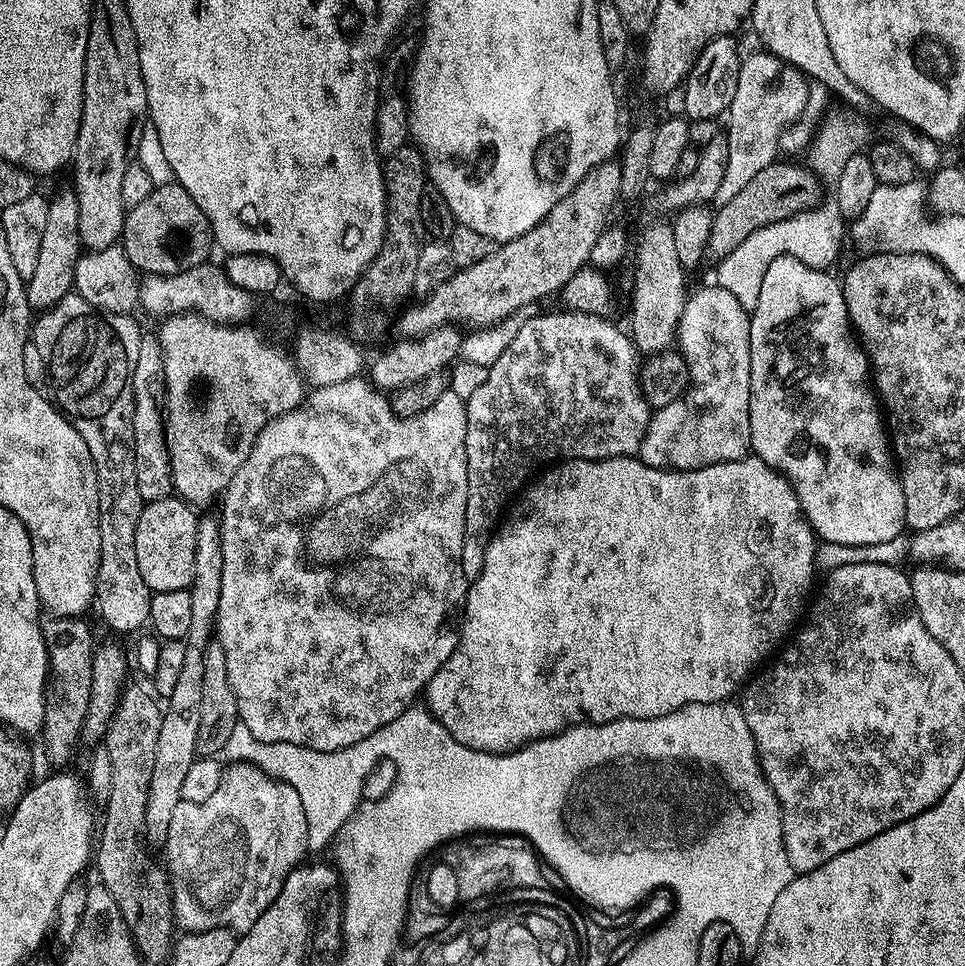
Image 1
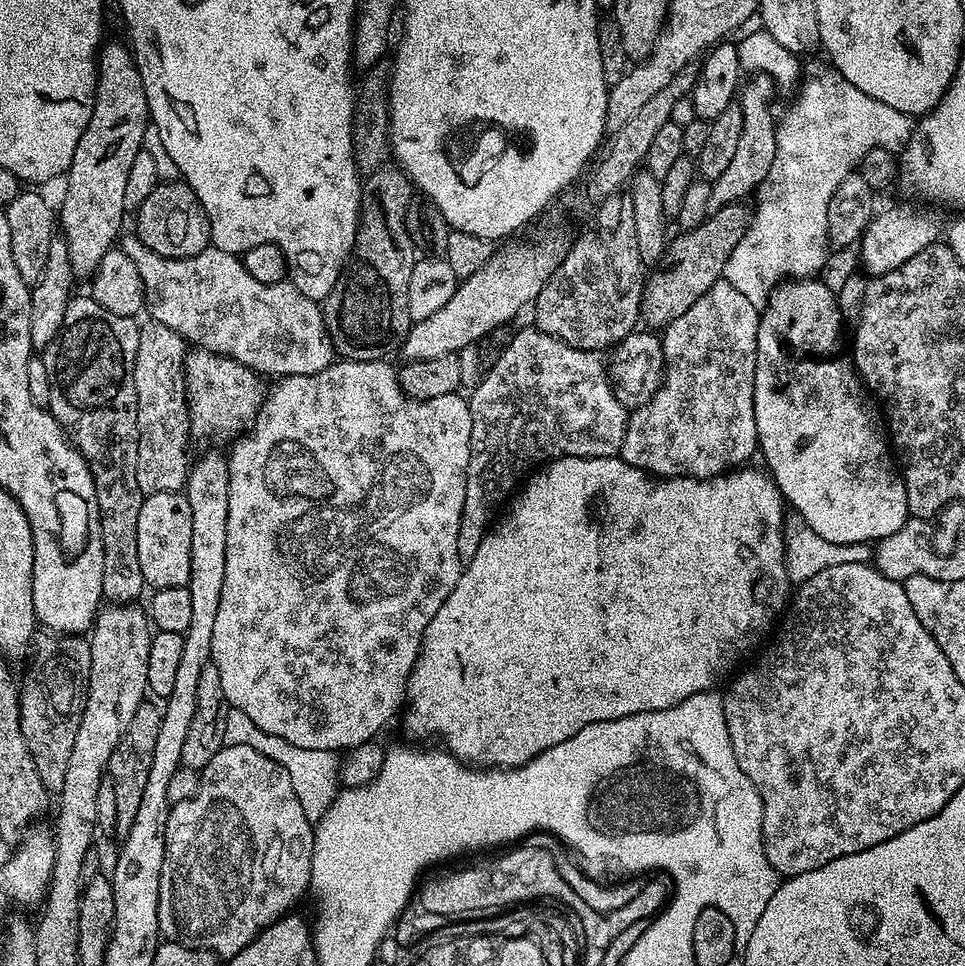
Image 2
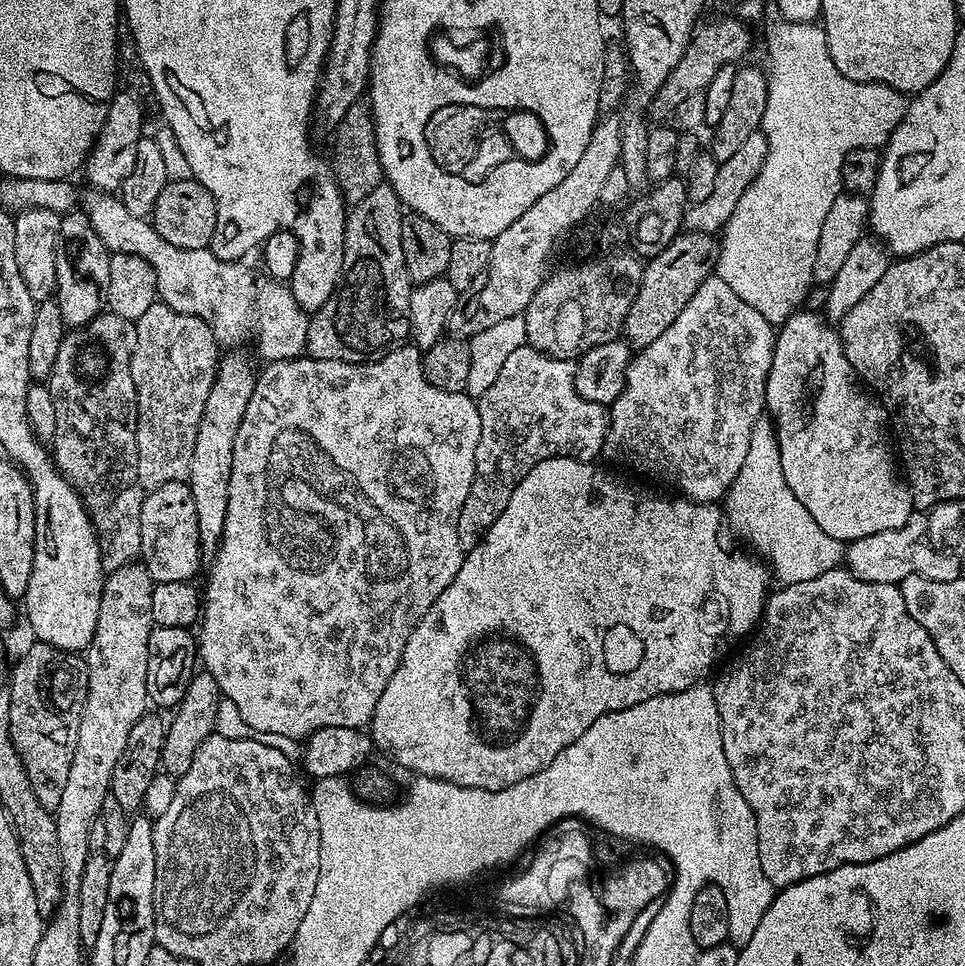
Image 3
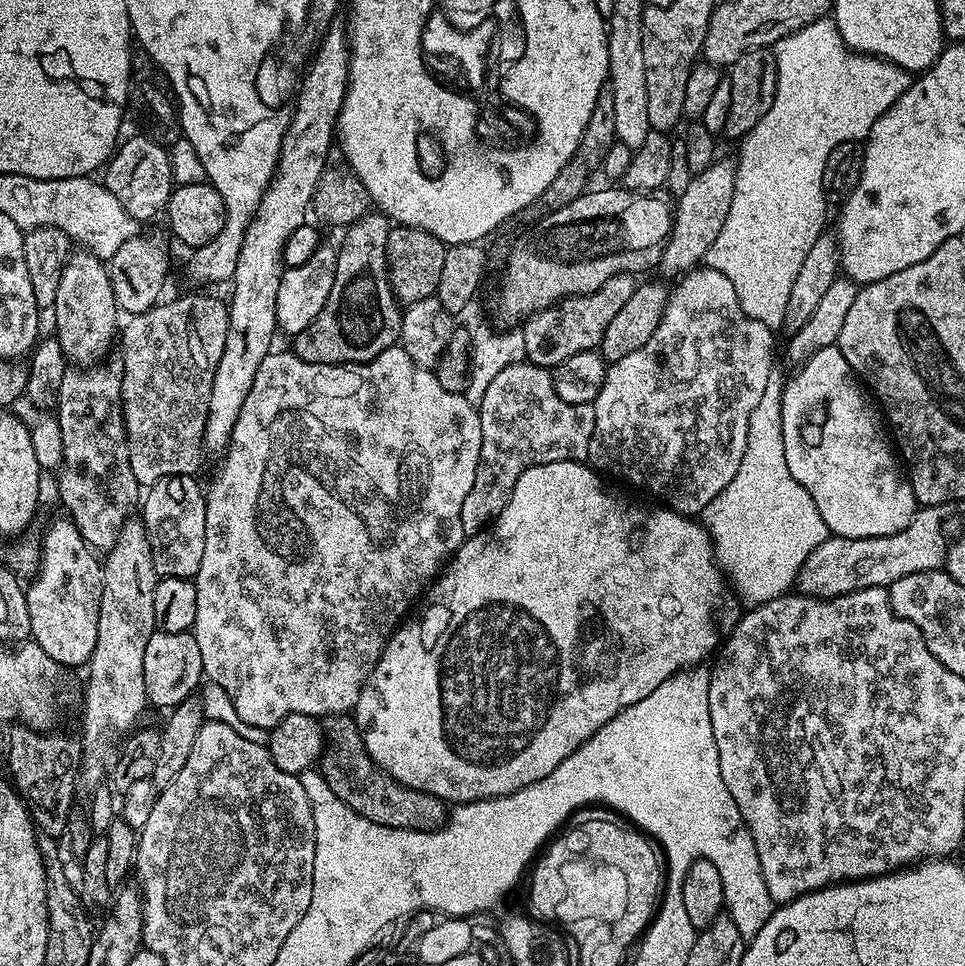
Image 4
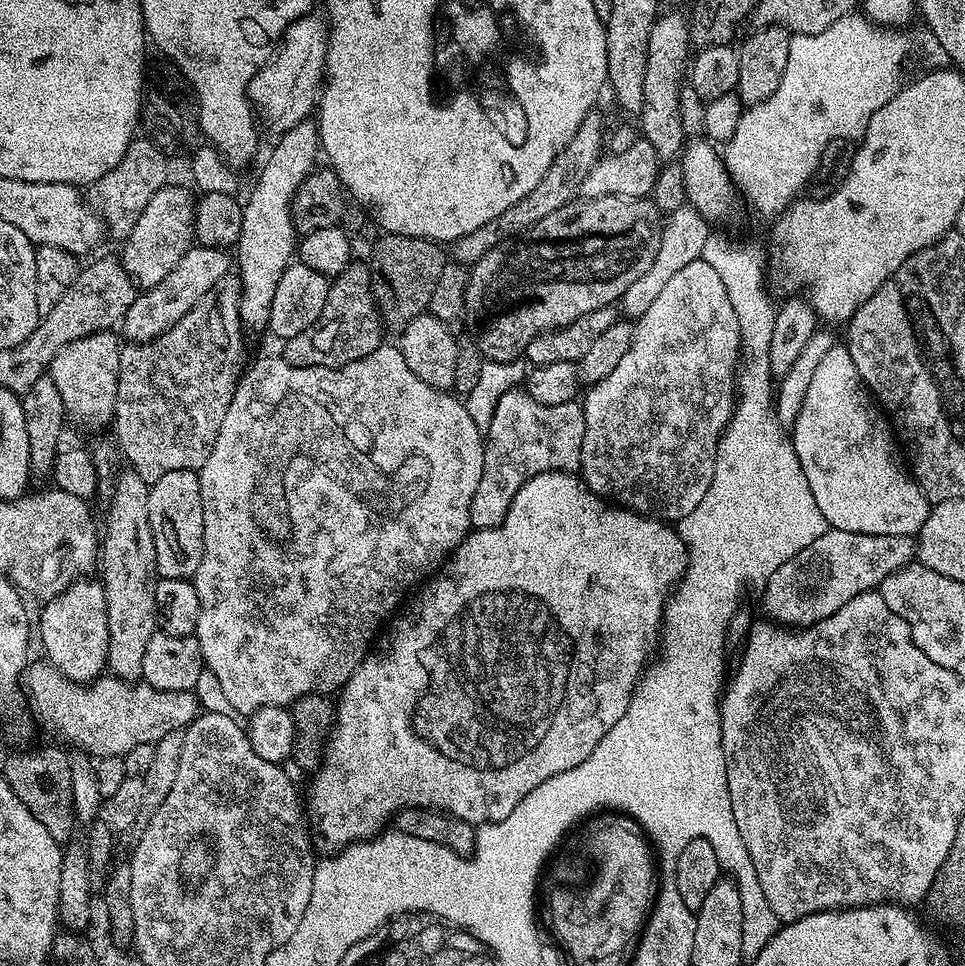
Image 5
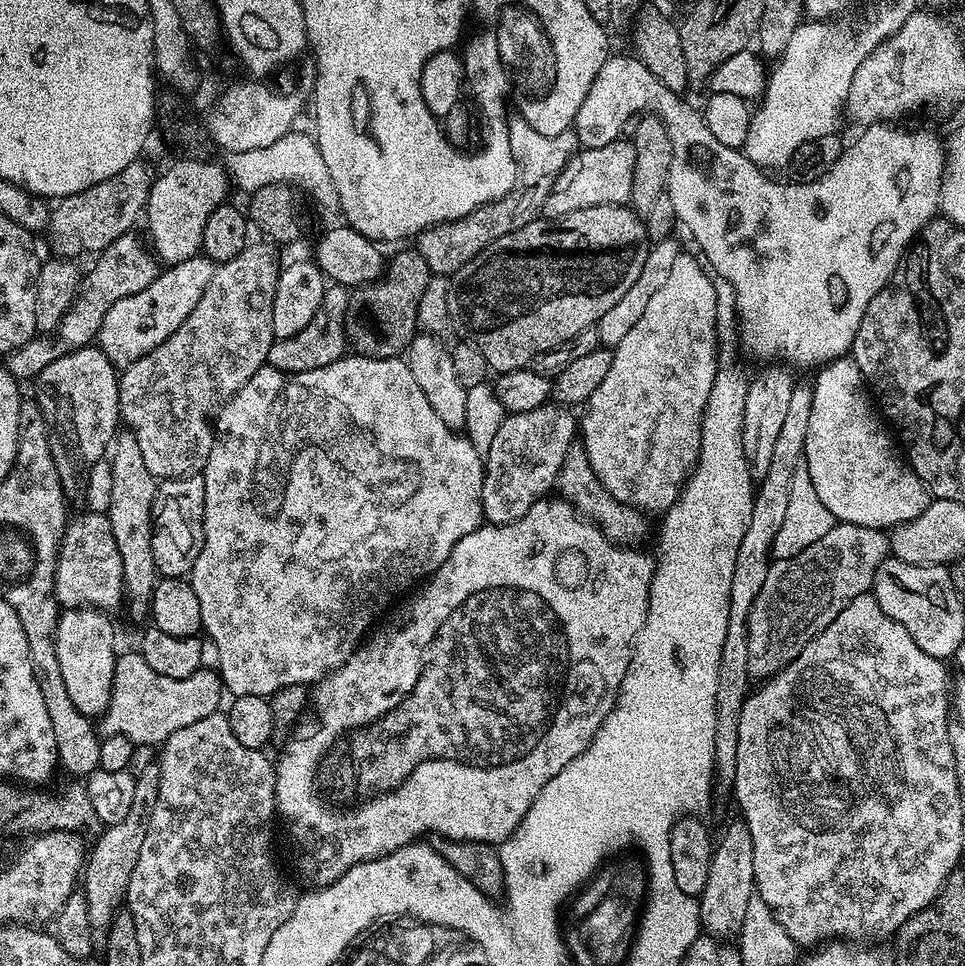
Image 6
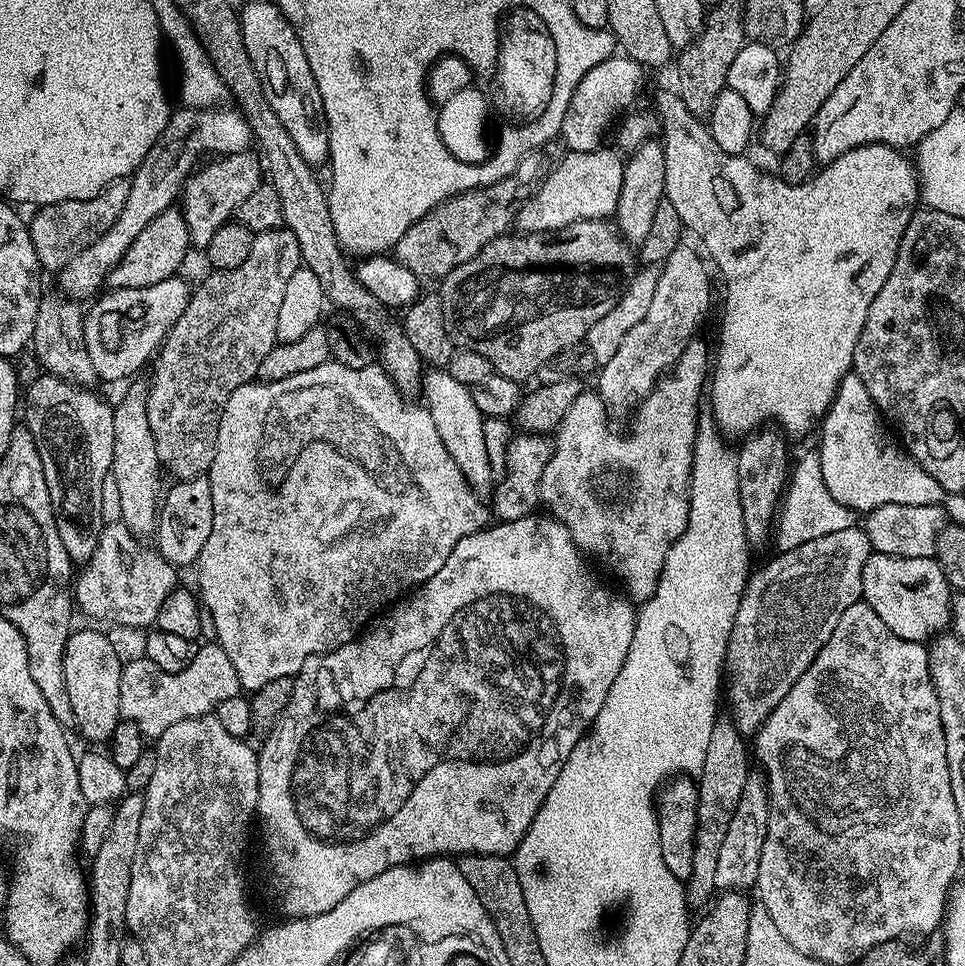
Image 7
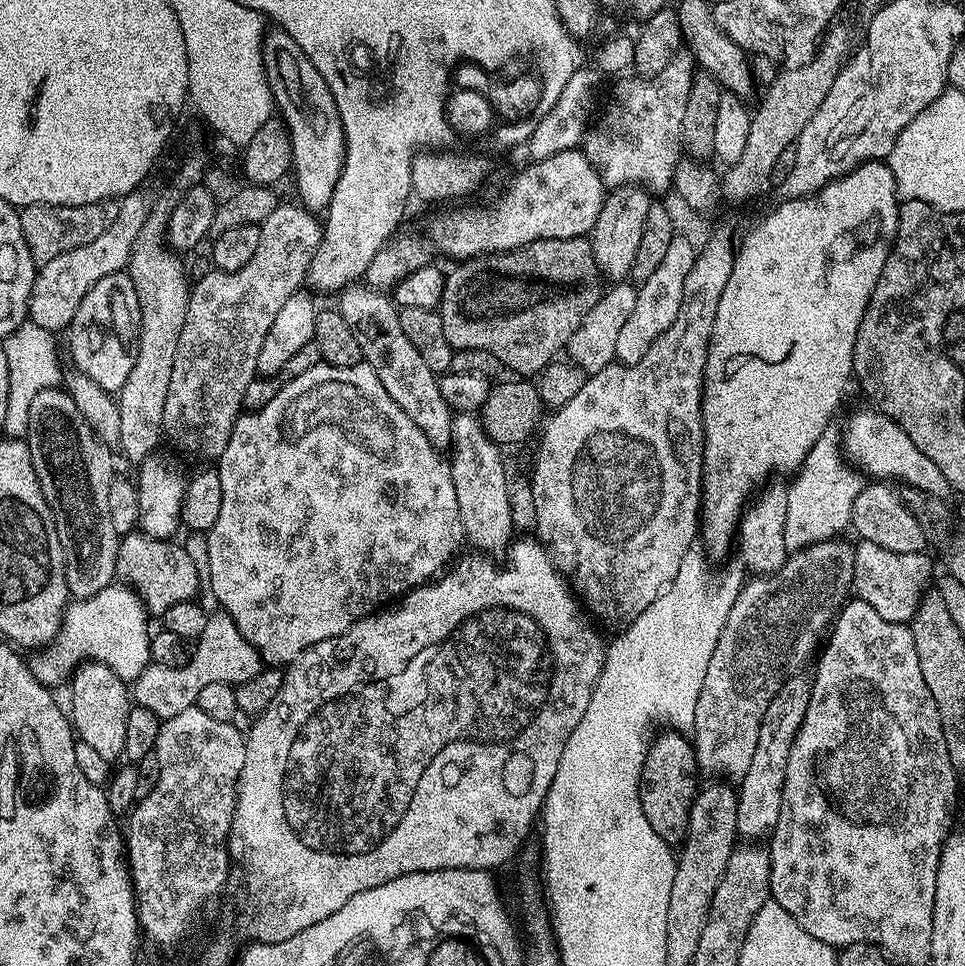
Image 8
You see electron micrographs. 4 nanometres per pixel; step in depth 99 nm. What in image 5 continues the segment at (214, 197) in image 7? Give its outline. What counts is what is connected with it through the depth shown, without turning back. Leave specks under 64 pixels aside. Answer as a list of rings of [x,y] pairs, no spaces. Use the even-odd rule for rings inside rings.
[[[165,183],[164,187],[158,190],[158,194],[154,194],[154,198],[150,198],[150,202],[146,202],[146,210],[142,210],[138,222],[134,222],[134,230],[130,230],[130,234],[123,237],[122,240],[124,268],[132,277],[133,284],[144,290],[158,286],[158,282],[162,282],[162,278],[166,278],[166,274],[170,274],[170,270],[174,270],[174,266],[178,266],[178,258],[186,255],[194,244],[192,220],[196,216],[196,200],[186,189],[179,188],[178,185],[172,183]]]

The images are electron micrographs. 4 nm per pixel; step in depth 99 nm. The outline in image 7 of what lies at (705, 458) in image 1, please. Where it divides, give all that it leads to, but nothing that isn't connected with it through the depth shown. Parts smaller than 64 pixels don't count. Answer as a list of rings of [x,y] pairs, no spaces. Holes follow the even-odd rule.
[[[681,246],[659,265],[658,286],[654,290],[650,310],[646,310],[646,318],[642,318],[638,326],[628,331],[626,338],[622,338],[622,346],[618,346],[618,354],[614,354],[614,358],[610,358],[610,362],[606,362],[599,369],[598,395],[609,409],[617,408],[620,412],[626,411],[625,413],[635,409],[651,392],[656,381],[676,363],[686,345],[699,333],[696,331],[708,312],[712,288],[708,285],[705,261],[701,253],[697,252],[687,246]]]

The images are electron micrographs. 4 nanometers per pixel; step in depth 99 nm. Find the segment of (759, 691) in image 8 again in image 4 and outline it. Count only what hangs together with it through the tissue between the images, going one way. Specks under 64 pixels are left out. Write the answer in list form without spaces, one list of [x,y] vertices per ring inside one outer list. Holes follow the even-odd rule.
[[[917,507],[914,518],[906,530],[889,536],[870,538],[846,538],[829,535],[818,550],[802,562],[800,573],[796,576],[799,591],[806,596],[827,598],[857,592],[863,588],[887,588],[915,572],[935,572],[946,564],[946,539],[940,533],[940,516],[935,507]]]

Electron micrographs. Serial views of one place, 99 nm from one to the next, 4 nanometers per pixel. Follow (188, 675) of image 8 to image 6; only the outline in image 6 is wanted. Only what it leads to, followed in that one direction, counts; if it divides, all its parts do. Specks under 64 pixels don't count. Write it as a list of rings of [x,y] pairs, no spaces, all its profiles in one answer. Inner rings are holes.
[[[121,651],[116,658],[114,666],[114,686],[110,694],[110,706],[102,717],[104,732],[107,735],[124,735],[132,745],[150,744],[163,745],[164,741],[174,734],[174,730],[183,730],[185,726],[191,726],[193,722],[214,714],[221,707],[220,692],[222,693],[222,681],[215,671],[201,670],[190,674],[190,678],[166,678],[166,674],[158,674],[146,666],[146,658],[142,658],[139,651]]]

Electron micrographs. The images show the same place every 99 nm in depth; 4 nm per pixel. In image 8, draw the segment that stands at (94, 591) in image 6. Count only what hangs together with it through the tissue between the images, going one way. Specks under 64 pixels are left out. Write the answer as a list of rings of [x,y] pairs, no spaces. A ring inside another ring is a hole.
[[[133,530],[120,541],[118,558],[116,559],[116,574],[123,583],[135,588],[140,595],[140,601],[148,609],[153,617],[160,618],[167,608],[174,606],[174,602],[186,602],[196,600],[199,590],[198,573],[190,555],[179,543],[171,539],[156,540],[152,536],[145,536],[143,531]]]

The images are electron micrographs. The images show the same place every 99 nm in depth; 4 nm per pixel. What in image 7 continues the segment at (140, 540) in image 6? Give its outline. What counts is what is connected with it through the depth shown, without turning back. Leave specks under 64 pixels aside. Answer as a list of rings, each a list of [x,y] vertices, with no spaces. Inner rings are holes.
[[[148,384],[127,385],[128,393],[112,409],[114,414],[114,454],[112,455],[111,474],[118,482],[120,493],[120,505],[122,514],[119,523],[125,524],[131,532],[141,538],[148,538],[156,531],[156,521],[162,503],[162,487],[160,488],[160,476],[162,477],[162,465],[158,458],[154,430],[150,430],[150,418],[148,417]]]

